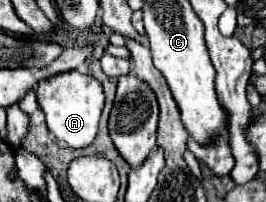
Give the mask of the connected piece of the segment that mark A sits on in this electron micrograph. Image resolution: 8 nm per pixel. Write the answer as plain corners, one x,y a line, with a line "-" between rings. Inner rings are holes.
72,70
68,74
60,74
60,78
52,78
52,82
40,82
36,96
42,112
46,114
48,130
58,138
60,144
70,148
86,148
94,144
104,108
102,84
96,78

